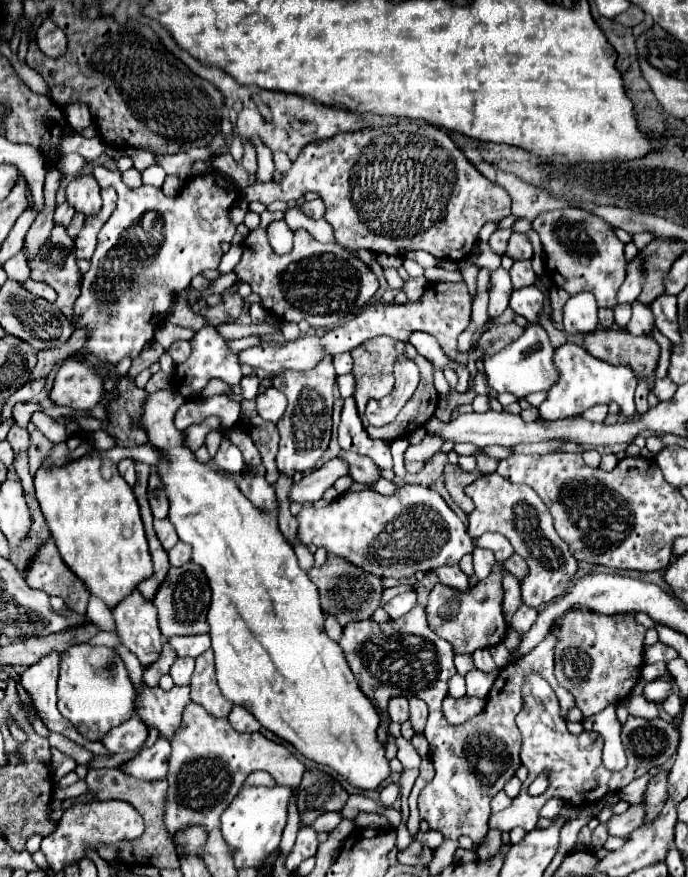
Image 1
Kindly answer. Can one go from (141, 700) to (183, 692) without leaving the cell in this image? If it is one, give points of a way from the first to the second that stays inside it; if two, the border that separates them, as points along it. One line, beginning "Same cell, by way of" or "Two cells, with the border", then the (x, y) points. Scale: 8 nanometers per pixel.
Same cell, by way of (156, 708), (161, 719), (171, 714)

